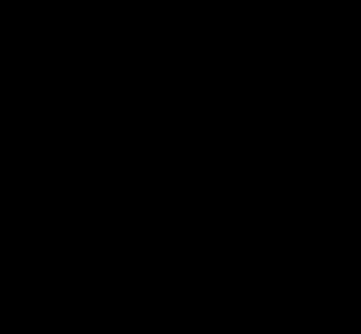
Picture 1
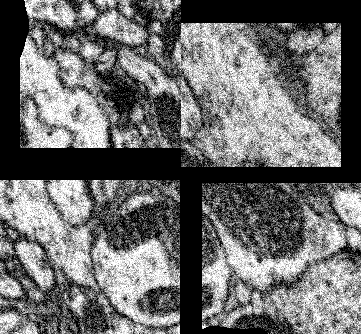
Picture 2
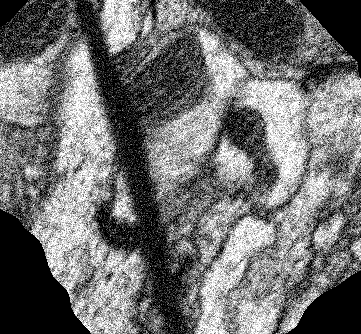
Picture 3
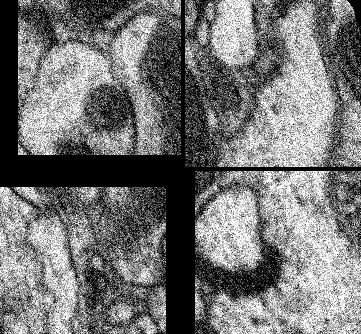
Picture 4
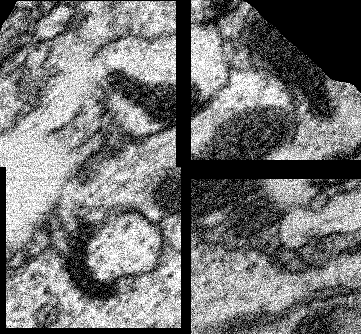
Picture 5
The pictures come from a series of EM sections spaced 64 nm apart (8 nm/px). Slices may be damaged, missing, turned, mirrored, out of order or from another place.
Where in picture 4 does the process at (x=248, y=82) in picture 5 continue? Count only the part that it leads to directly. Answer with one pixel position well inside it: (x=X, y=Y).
(x=165, y=64)

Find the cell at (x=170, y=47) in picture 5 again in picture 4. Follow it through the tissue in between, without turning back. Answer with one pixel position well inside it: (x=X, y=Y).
(x=73, y=122)

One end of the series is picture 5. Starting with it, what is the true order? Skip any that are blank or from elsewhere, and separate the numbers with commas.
5, 3, 4, 2

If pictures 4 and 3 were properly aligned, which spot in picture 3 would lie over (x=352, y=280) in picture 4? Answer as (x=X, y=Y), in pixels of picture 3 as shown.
(x=45, y=232)

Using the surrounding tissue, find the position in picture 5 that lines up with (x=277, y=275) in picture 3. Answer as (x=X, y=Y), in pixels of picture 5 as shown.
(x=16, y=82)

